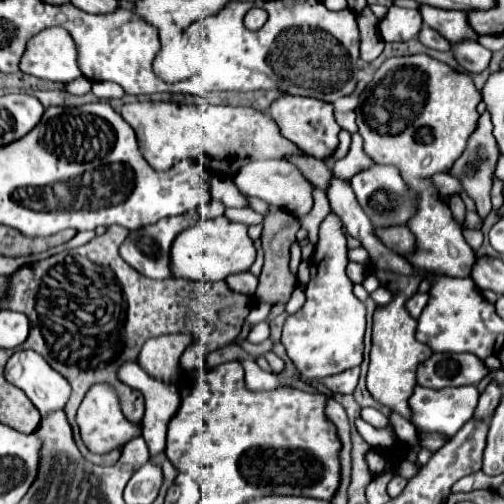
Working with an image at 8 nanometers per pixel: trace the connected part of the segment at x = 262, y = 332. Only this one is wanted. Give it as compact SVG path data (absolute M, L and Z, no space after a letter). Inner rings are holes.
M258 322L258 324L254 324L252 328L250 328L250 332L248 332L248 342L254 342L254 344L258 344L258 342L262 342L262 340L266 340L270 336L270 328L268 328L268 322Z

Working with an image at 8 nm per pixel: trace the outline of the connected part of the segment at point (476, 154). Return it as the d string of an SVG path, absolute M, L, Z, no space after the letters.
M486 110L480 116L478 128L468 142L466 154L462 154L462 158L458 158L458 162L454 162L454 168L450 170L450 174L456 176L462 182L464 190L474 198L476 212L480 214L482 220L492 210L490 186L492 186L492 174L496 168L498 154L500 150L492 136L490 112Z

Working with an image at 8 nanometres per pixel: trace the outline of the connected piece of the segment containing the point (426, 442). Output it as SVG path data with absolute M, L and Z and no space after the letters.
M432 434L432 436L420 436L420 446L422 448L428 448L432 452L436 452L438 448L442 448L446 444L446 438L444 436L438 436L438 434Z

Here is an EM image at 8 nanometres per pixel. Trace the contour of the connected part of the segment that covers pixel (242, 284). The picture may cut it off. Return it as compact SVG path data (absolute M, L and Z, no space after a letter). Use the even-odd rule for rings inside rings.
M245 271L228 276L226 282L233 291L246 294L246 296L254 296L258 285L258 277L249 271Z

